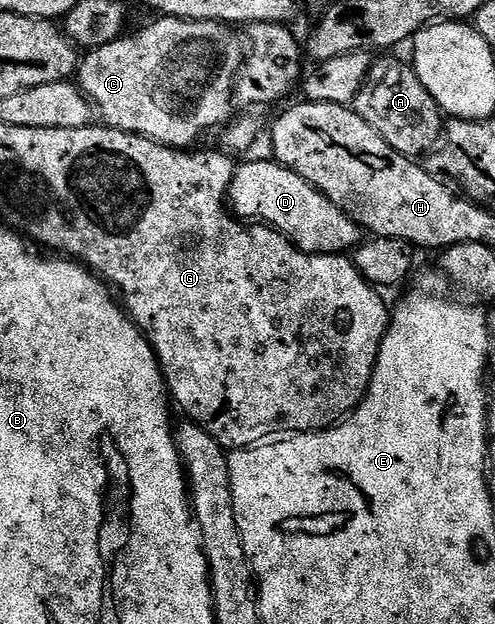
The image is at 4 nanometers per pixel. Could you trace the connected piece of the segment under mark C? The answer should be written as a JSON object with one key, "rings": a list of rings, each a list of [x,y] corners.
{"rings":[[[163,16],[155,19],[155,24],[150,24],[147,28],[139,30],[135,36],[131,34],[123,35],[122,39],[114,40],[110,44],[105,44],[99,48],[89,49],[81,57],[78,71],[76,73],[77,87],[81,88],[83,96],[90,101],[91,105],[102,115],[101,123],[107,128],[124,130],[137,136],[146,136],[149,140],[155,140],[157,144],[165,144],[168,148],[179,150],[189,149],[205,132],[221,129],[223,125],[231,119],[230,104],[232,105],[232,89],[238,79],[238,74],[242,70],[244,63],[244,44],[238,41],[238,36],[233,27],[228,24],[218,24],[207,20],[178,20],[174,16]]]}

